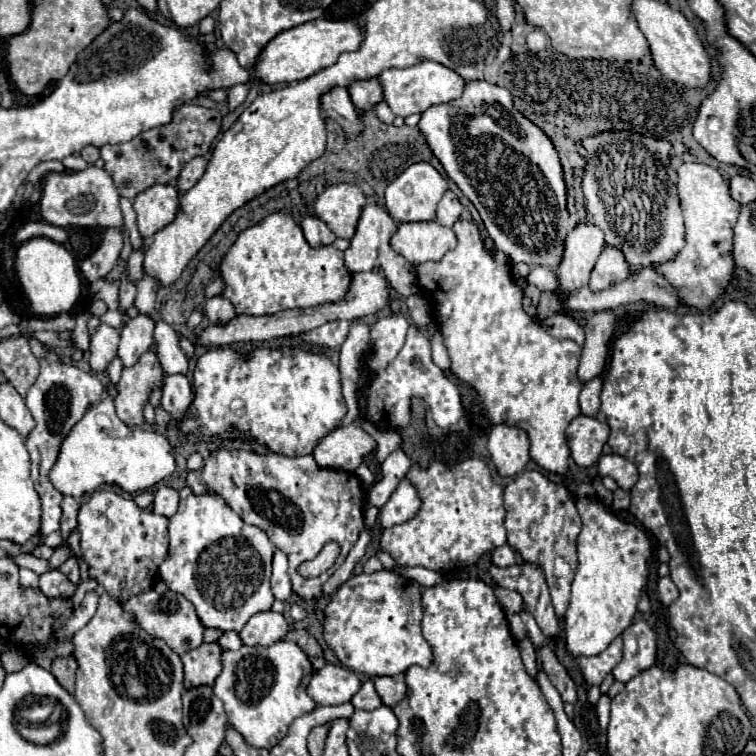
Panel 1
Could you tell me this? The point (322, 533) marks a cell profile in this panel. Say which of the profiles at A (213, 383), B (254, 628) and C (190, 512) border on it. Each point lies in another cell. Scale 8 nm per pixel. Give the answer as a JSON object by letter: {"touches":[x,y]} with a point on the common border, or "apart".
{"A":{"touches":[290,456]},"B":"apart","C":{"touches":[242,518]}}

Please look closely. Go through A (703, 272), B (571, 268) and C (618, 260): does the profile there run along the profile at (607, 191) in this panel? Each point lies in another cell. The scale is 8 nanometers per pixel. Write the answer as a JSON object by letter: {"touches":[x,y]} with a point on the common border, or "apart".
{"A":{"touches":[682,219]},"B":{"touches":[599,228]},"C":{"touches":[622,253]}}

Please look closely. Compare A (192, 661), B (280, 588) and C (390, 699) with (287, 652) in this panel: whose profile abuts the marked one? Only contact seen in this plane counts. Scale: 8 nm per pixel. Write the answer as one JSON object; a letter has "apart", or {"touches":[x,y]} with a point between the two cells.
{"A":{"touches":[221,668]},"B":"apart","C":"apart"}

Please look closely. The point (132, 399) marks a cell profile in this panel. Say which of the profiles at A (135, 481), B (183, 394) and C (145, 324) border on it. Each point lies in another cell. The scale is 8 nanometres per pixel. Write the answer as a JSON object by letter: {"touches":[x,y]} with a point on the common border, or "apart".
{"A":{"touches":[117,414]},"B":{"touches":[162,381]},"C":{"touches":[137,359]}}

